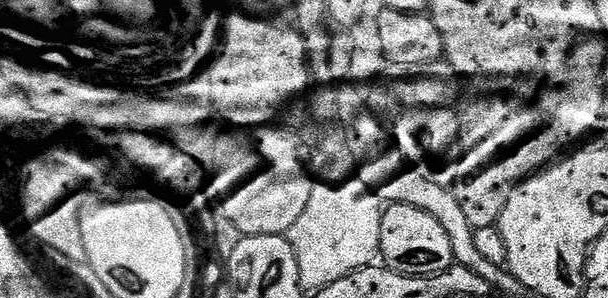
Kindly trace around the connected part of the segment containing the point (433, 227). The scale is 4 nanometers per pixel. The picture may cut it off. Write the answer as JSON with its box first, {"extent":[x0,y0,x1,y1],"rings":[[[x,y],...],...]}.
{"extent":[379,205,455,276],"rings":[[[388,205],[381,213],[379,242],[381,243],[379,256],[384,267],[399,274],[434,276],[453,267],[455,263],[451,238],[447,238],[447,230],[443,230],[443,226],[439,226],[439,222],[435,222],[435,218],[427,214],[427,210],[419,210],[416,206]]]}

